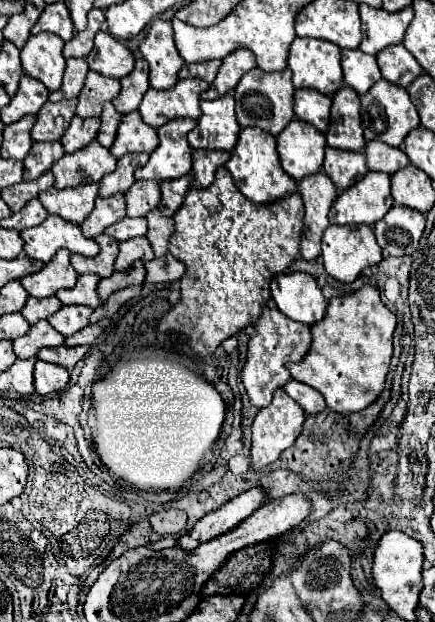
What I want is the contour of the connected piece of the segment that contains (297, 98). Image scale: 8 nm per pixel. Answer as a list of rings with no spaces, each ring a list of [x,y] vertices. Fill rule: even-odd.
[[[298,89],[294,95],[294,113],[298,115],[298,119],[314,125],[316,129],[320,129],[320,133],[328,131],[330,107],[332,99],[312,89]]]

